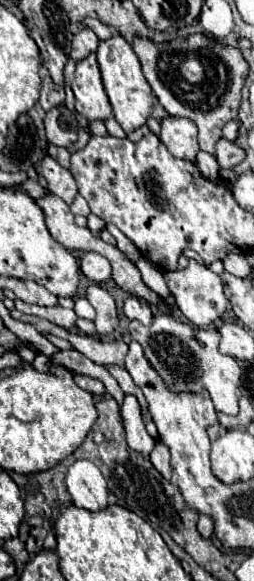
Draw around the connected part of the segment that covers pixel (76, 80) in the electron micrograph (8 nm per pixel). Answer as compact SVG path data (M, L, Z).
M89 55L77 63L71 89L75 93L75 109L85 119L109 119L113 117L107 93L101 83L101 73L95 55Z

